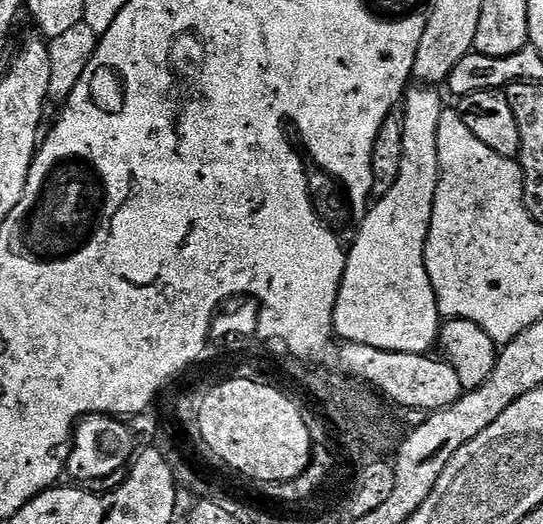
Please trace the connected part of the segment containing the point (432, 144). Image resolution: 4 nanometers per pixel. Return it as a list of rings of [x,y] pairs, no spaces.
[[[413,87],[403,98],[403,163],[399,163],[399,179],[387,195],[377,197],[358,228],[345,274],[339,287],[339,295],[333,312],[333,327],[342,342],[354,341],[367,347],[379,347],[383,351],[407,351],[428,354],[433,344],[438,344],[443,324],[437,310],[435,291],[425,266],[425,244],[431,227],[433,204],[439,183],[439,119],[443,102],[436,88]]]

